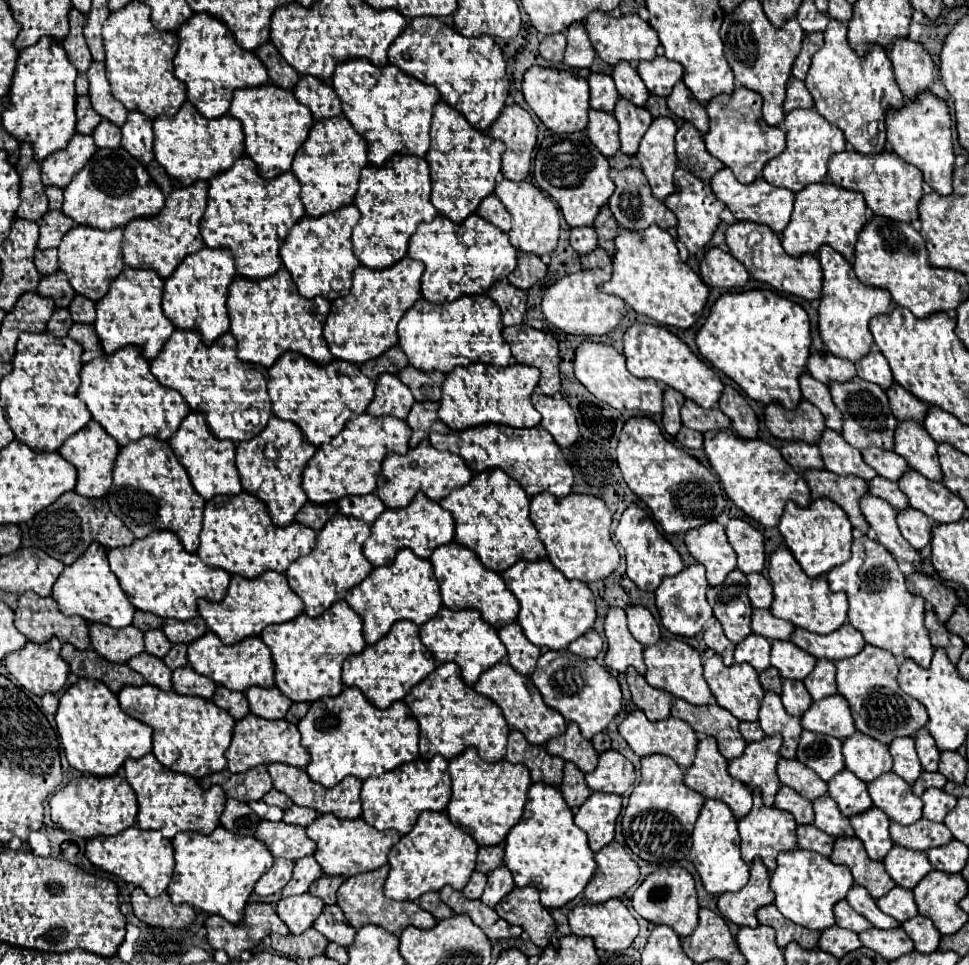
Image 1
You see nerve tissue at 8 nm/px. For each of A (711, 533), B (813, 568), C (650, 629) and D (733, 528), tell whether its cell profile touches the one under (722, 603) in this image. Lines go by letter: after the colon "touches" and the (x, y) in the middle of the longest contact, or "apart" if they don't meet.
A: touches (725, 577)
B: apart
C: apart
D: touches (741, 571)

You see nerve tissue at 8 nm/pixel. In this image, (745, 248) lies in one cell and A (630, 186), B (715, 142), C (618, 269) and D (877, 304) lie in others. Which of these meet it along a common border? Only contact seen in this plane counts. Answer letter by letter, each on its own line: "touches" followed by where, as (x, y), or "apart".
A: apart
B: apart
C: apart
D: touches (821, 274)

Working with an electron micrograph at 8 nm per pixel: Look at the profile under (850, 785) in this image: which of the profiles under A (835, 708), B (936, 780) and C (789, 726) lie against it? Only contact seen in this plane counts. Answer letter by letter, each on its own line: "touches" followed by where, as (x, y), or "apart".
A: apart
B: apart
C: apart

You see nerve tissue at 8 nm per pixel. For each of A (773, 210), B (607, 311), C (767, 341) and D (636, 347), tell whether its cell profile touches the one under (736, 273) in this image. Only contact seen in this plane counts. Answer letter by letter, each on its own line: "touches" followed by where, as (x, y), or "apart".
A: apart
B: apart
C: touches (734, 289)
D: apart

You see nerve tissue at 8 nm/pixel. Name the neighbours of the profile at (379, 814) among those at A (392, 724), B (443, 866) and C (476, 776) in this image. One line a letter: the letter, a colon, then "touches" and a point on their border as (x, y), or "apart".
A: touches (393, 769)
B: touches (419, 815)
C: touches (450, 785)

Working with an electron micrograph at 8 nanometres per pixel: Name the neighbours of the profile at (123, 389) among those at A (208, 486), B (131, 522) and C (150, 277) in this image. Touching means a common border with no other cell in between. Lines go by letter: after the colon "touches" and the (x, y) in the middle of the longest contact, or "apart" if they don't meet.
A: touches (179, 426)
B: touches (142, 438)
C: touches (129, 345)

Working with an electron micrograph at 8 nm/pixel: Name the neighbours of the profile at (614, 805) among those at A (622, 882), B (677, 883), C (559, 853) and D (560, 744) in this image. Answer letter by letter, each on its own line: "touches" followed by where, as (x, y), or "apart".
A: touches (604, 846)
B: apart
C: touches (584, 831)
D: apart

